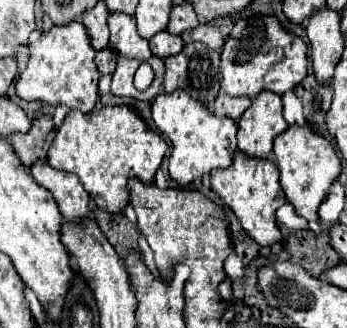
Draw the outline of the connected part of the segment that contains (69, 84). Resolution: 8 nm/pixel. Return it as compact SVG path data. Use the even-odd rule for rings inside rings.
M81 21L53 25L49 31L43 31L39 41L31 43L29 49L29 63L17 79L17 95L25 101L45 101L49 105L63 103L69 109L91 113L99 93L99 73L95 67L95 49L91 47L85 25Z

